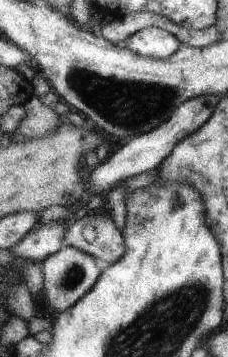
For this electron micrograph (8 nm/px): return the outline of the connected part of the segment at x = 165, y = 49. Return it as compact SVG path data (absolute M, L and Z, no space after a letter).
M146 28L126 40L129 50L153 58L172 57L182 46L180 40L164 28Z

